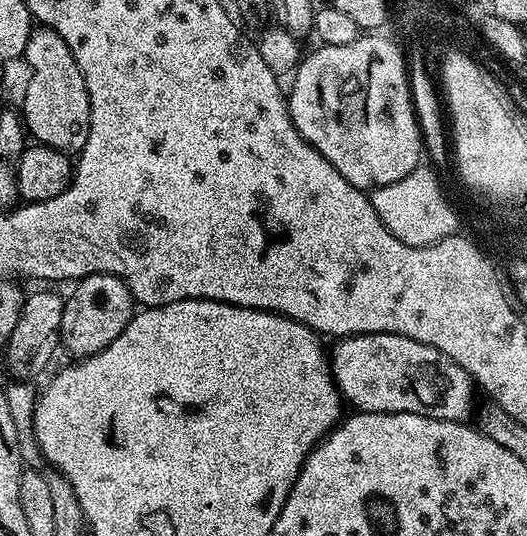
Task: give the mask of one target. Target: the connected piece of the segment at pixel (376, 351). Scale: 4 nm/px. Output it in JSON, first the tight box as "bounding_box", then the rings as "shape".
{"bounding_box":[330,334,477,422],"shape":[[[358,334],[345,336],[333,344],[336,345],[330,348],[332,376],[341,397],[353,409],[362,412],[409,412],[461,422],[473,415],[472,399],[477,389],[472,376],[466,374],[462,366],[446,358],[446,354],[434,350],[434,346],[426,346],[402,334]]]}

